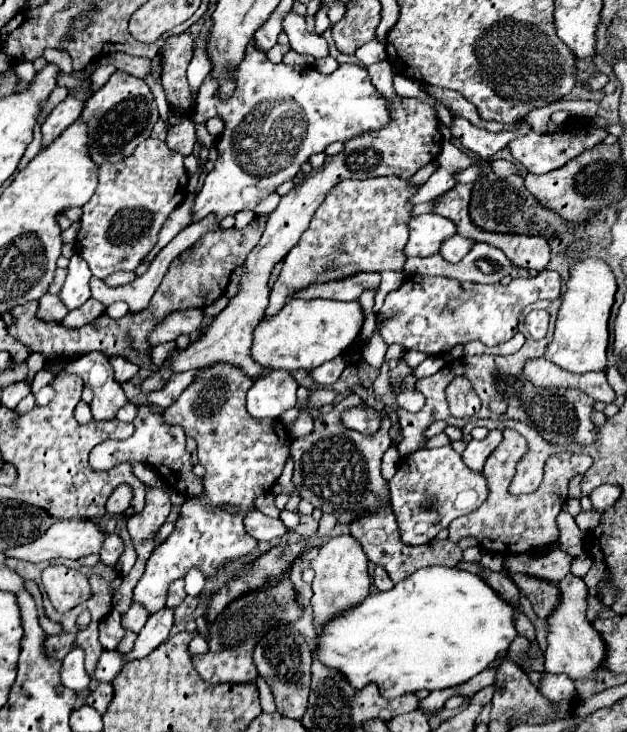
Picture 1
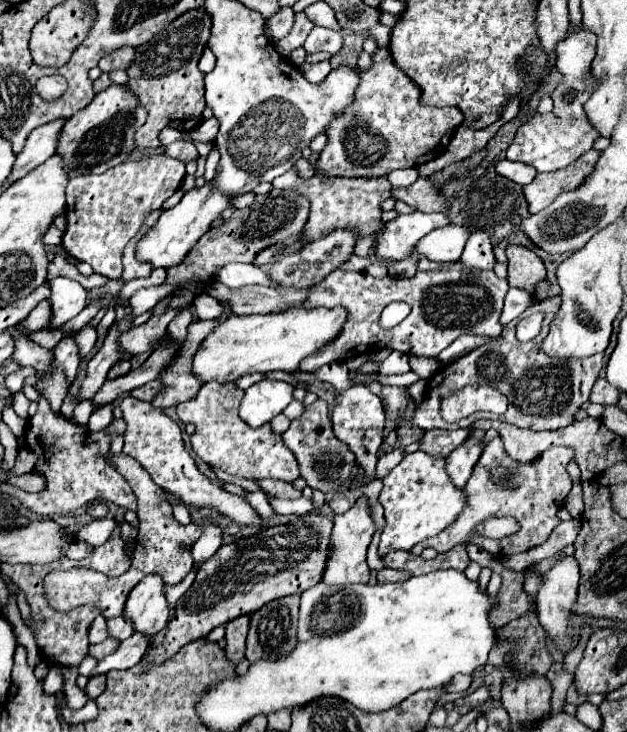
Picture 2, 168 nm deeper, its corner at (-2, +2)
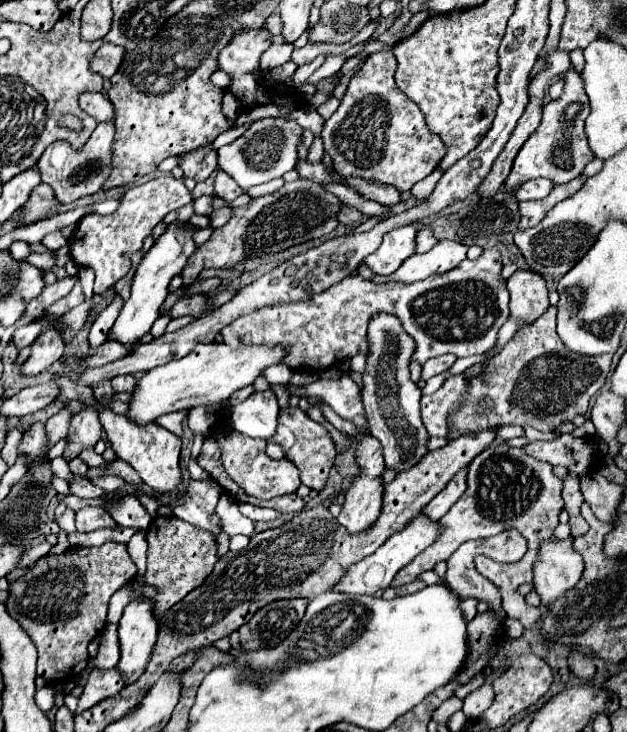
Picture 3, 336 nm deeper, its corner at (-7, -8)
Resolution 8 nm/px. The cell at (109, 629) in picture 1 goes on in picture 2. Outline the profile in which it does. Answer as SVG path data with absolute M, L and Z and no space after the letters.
M98 615L94 619L94 623L90 625L88 639L90 639L90 643L100 643L100 641L106 639L106 619L102 615Z

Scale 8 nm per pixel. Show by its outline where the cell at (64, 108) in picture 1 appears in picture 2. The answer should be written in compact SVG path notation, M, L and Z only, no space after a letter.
M54 121L50 125L42 125L42 127L34 129L34 133L30 133L24 149L16 155L14 167L6 179L8 185L20 181L26 173L30 173L38 165L42 165L48 157L54 155L54 141L58 141L58 129L62 129L62 125L64 125L64 121Z

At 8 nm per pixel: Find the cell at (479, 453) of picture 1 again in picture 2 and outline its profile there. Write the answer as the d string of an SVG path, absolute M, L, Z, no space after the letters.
M460 445L458 449L454 449L454 453L450 453L450 457L446 459L446 473L448 479L454 487L462 489L472 473L474 461L478 461L478 453L482 451L482 445L472 445L472 447L464 447Z

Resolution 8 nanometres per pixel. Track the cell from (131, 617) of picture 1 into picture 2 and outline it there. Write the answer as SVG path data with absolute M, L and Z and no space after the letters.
M110 617L110 619L106 619L106 625L108 625L108 637L112 637L116 641L124 641L126 637L132 635L130 621L126 621L124 617Z

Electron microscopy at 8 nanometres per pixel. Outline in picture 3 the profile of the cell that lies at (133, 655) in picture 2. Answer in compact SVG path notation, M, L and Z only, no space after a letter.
M113 667L111 671L99 671L93 669L91 675L87 677L87 685L83 689L83 695L79 697L79 705L75 713L83 713L85 709L93 707L95 703L103 701L105 697L117 695L125 687L123 675L119 675L119 669Z

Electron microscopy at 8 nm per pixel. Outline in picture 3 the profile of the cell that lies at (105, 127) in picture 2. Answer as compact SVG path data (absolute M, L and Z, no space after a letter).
M101 121L101 123L97 123L89 141L79 151L73 151L69 141L51 143L39 159L43 183L49 183L53 187L53 191L61 203L71 203L79 197L97 193L111 175L113 141L115 141L115 125L111 121Z

